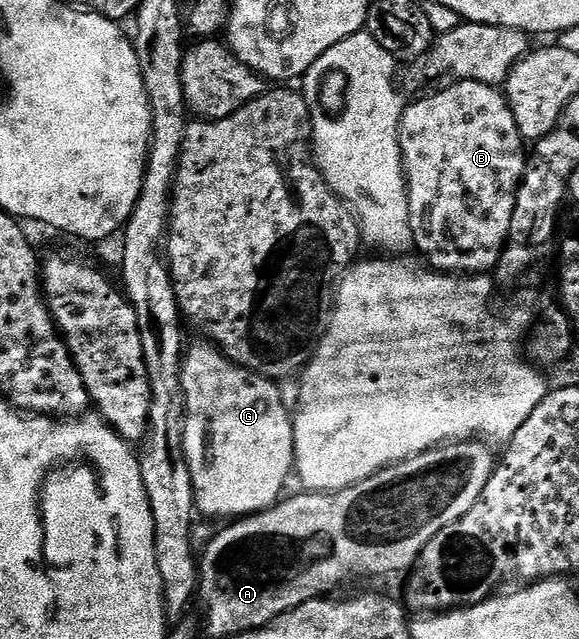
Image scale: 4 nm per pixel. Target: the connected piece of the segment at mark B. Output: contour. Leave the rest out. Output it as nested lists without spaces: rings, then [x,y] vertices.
[[[463,80],[450,88],[443,89],[434,95],[425,98],[414,98],[406,106],[398,127],[399,149],[402,153],[401,168],[405,170],[405,192],[409,195],[409,235],[415,246],[421,250],[421,255],[426,264],[438,273],[448,273],[458,277],[472,277],[492,272],[501,259],[501,250],[505,248],[505,242],[511,229],[511,213],[515,213],[515,201],[517,200],[517,186],[521,184],[521,178],[525,172],[525,160],[527,147],[523,142],[513,111],[509,107],[509,101],[496,86],[480,84],[479,81]]]

